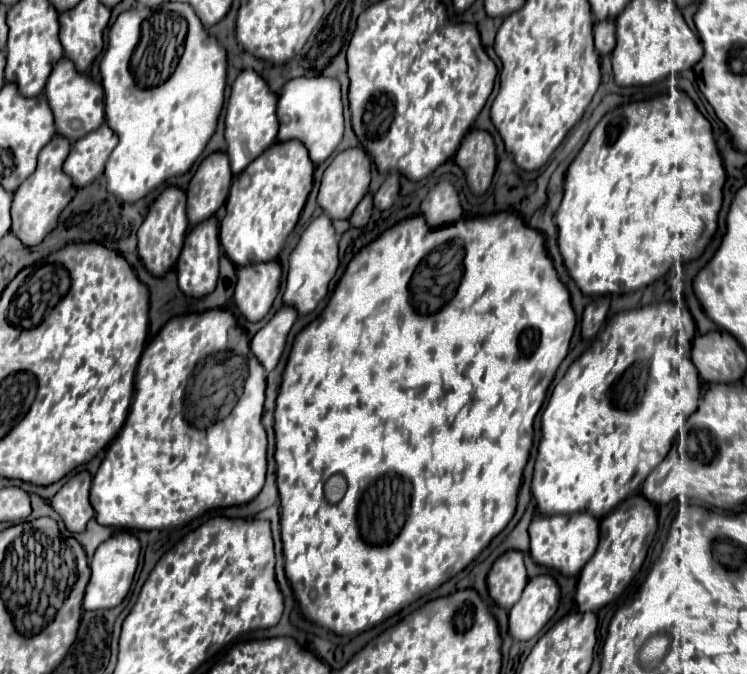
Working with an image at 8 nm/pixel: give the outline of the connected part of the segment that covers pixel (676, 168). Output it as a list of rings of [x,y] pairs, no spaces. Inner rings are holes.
[[[672,91],[670,95],[660,95],[650,101],[630,103],[626,109],[614,109],[612,113],[606,113],[604,119],[590,133],[586,145],[580,149],[572,165],[568,167],[566,181],[564,181],[564,197],[554,215],[554,221],[558,225],[558,247],[570,277],[576,281],[576,285],[584,295],[626,295],[662,279],[674,267],[674,263],[688,263],[692,259],[698,259],[718,229],[724,181],[726,181],[726,173],[722,167],[722,157],[716,147],[716,141],[712,137],[712,127],[686,93]]]

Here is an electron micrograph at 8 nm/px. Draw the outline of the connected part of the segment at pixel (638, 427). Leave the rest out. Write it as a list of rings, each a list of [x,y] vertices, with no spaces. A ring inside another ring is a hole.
[[[683,268],[677,269],[674,278],[682,279],[682,291],[678,291],[674,297],[674,301],[660,301],[640,307],[640,309],[632,309],[632,311],[622,311],[618,315],[614,315],[606,327],[600,331],[600,337],[596,337],[596,341],[592,343],[592,347],[582,353],[566,371],[566,375],[562,377],[562,381],[554,387],[554,393],[550,397],[548,407],[542,413],[542,439],[540,439],[540,447],[538,447],[538,457],[536,457],[536,465],[534,465],[534,477],[532,477],[532,497],[536,501],[536,511],[542,517],[552,517],[552,515],[574,515],[574,513],[590,513],[596,519],[602,519],[604,515],[608,515],[610,511],[614,511],[622,501],[626,501],[628,497],[632,497],[640,485],[644,483],[644,479],[648,477],[650,471],[654,471],[664,457],[668,455],[668,451],[672,449],[672,443],[678,435],[678,431],[684,427],[686,419],[698,409],[700,403],[700,377],[696,373],[696,367],[690,361],[690,352],[692,349],[692,341],[696,335],[696,324],[687,307],[684,298],[684,280]]]

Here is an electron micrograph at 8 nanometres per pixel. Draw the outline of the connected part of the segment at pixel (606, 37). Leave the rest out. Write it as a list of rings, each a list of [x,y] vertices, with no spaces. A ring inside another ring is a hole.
[[[600,21],[594,25],[594,41],[596,41],[596,51],[604,57],[612,53],[616,45],[616,27],[612,21]]]

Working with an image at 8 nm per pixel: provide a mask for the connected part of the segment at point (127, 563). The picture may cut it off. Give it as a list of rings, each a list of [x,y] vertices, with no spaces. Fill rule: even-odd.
[[[118,531],[108,541],[104,541],[96,549],[96,553],[90,561],[92,577],[90,577],[86,595],[84,595],[84,609],[86,611],[98,611],[98,609],[118,607],[132,587],[132,579],[134,579],[134,573],[138,567],[138,559],[140,559],[140,541],[132,533]]]

